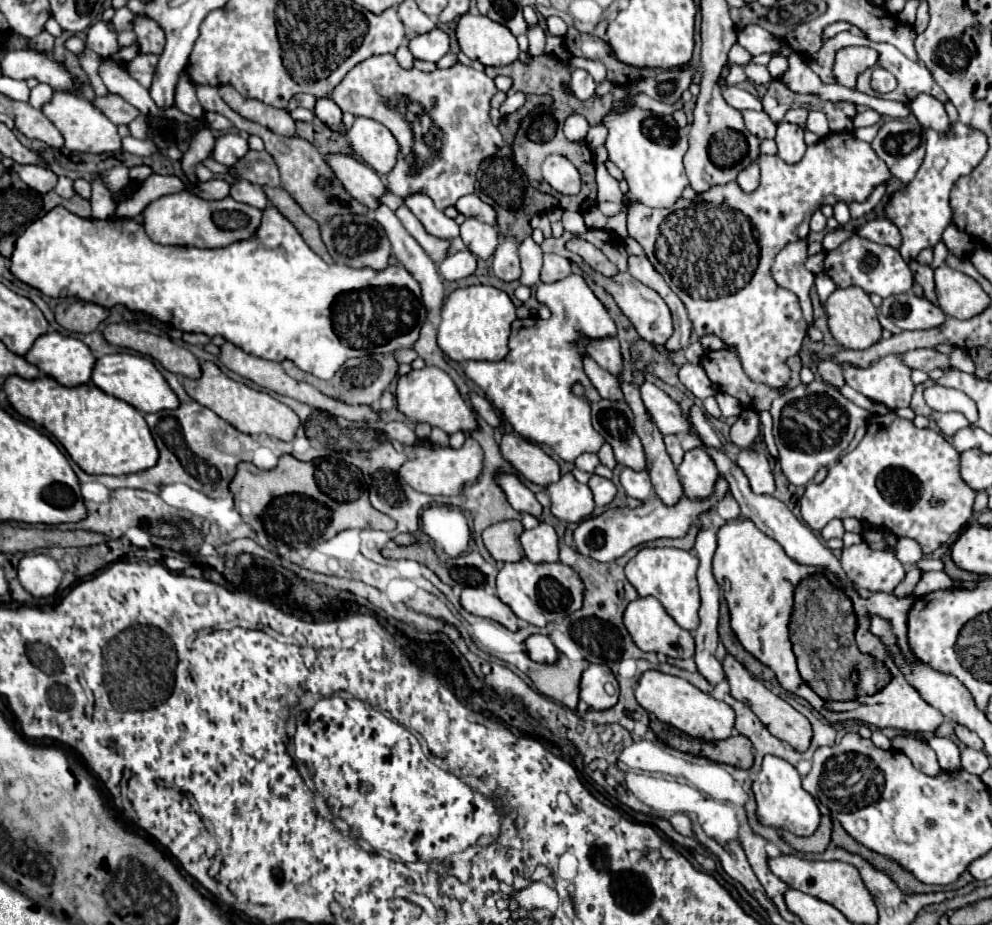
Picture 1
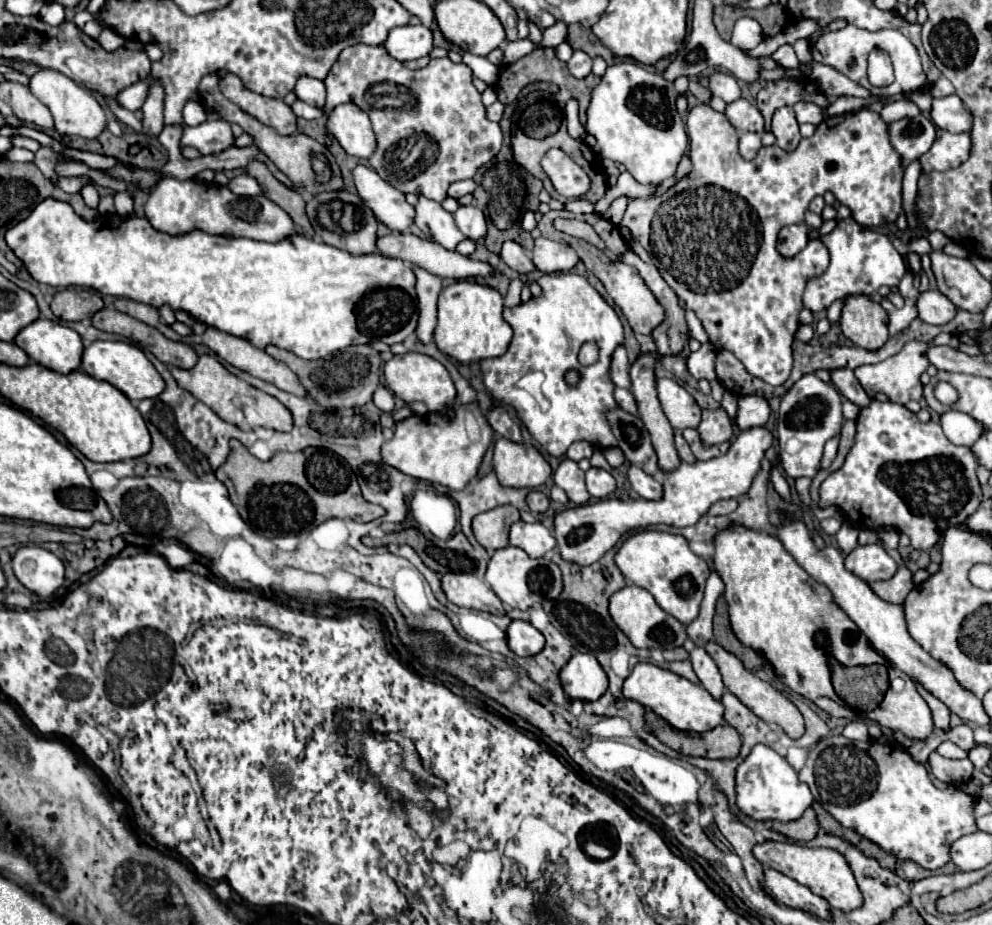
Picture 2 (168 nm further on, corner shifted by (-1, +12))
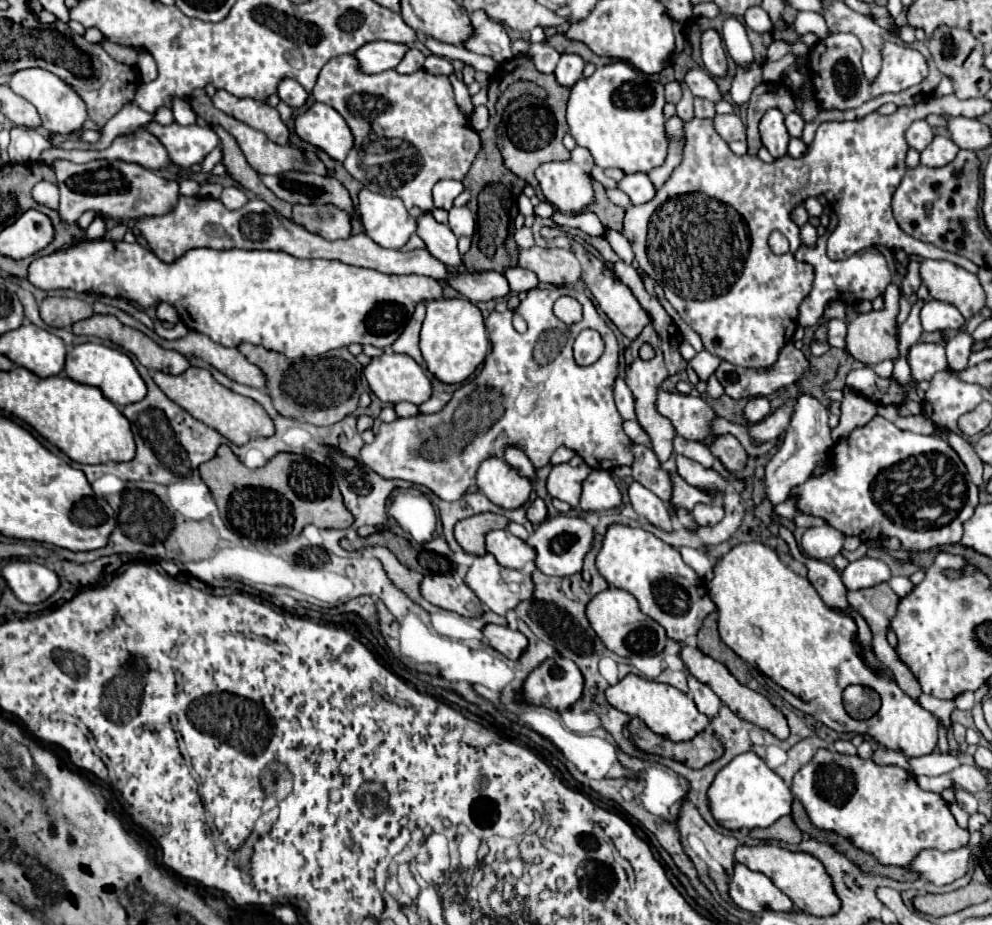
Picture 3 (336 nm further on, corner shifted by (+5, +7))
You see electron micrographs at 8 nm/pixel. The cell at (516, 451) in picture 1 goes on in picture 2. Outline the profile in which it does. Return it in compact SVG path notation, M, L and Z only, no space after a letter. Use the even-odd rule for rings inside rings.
M505 437L495 441L493 465L501 485L507 487L533 489L543 485L553 473L547 459L533 445L507 441Z

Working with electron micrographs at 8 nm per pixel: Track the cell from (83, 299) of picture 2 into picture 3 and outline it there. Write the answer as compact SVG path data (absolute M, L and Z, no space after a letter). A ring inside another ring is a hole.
M45 298L39 306L39 312L43 322L53 328L71 326L93 316L91 304L79 298Z

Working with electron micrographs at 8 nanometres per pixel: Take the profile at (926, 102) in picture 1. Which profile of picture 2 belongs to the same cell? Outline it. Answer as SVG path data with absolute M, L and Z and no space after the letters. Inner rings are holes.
M957 95L933 99L931 121L939 129L945 129L951 133L961 133L961 131L971 129L971 115L965 111L965 107Z

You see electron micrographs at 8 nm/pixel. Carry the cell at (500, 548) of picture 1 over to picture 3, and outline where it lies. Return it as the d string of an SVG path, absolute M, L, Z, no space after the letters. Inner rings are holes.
M477 514L457 522L455 526L455 540L459 546L475 556L485 554L485 534L497 528L507 528L509 520L499 514Z

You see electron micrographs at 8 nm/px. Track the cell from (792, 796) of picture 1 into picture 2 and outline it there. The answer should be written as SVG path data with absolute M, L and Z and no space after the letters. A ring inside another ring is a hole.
M755 745L749 757L737 767L737 807L753 819L795 821L803 817L811 803L811 791L797 779L797 771L767 745Z

